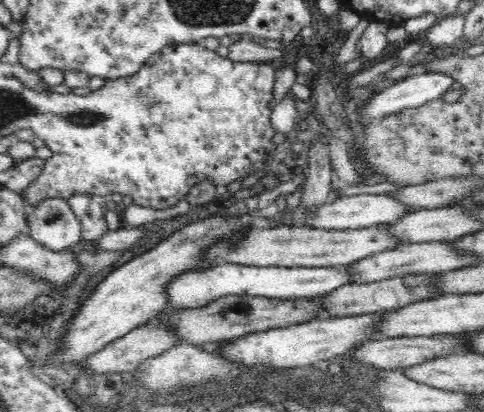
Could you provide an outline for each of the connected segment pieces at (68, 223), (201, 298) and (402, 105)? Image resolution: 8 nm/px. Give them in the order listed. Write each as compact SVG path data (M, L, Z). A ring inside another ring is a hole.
M48 198L38 206L25 206L29 235L44 248L64 251L80 242L81 222L67 200Z
M221 261L208 266L204 270L190 270L176 276L168 284L168 301L171 308L188 309L206 306L212 301L228 295L248 295L253 297L268 297L277 299L299 299L326 296L332 290L350 284L350 271L348 267L304 268L282 266L246 266Z
M439 72L407 76L372 94L364 108L359 109L360 121L368 125L374 119L422 106L430 100L442 99L454 81L454 77Z

